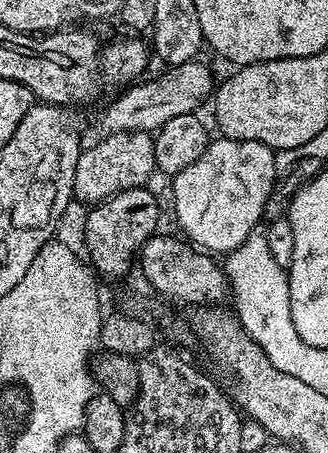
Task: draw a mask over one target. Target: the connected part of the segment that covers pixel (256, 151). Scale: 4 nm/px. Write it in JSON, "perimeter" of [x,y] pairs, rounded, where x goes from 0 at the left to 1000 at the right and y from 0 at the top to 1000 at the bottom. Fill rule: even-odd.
{"perimeter":[[[662,300],[595,362],[524,386],[527,472],[555,512],[601,541],[591,545],[686,565],[787,506],[784,490],[799,488],[805,453],[851,391],[835,342],[799,313],[720,313]]]}

